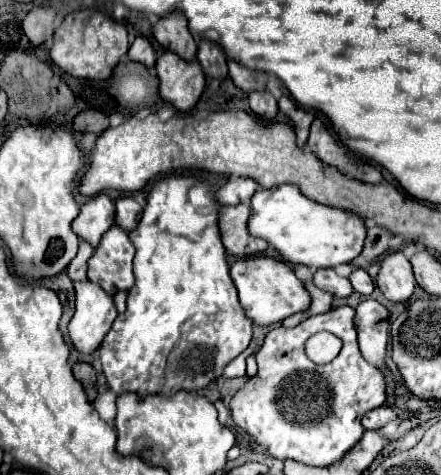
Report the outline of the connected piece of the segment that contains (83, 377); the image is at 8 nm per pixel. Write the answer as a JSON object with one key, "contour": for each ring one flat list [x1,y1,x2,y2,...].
{"contour":[[78,362,72,366,74,376,78,382,82,382,84,388,94,388,96,386,96,370,92,368,92,364,86,362]]}

